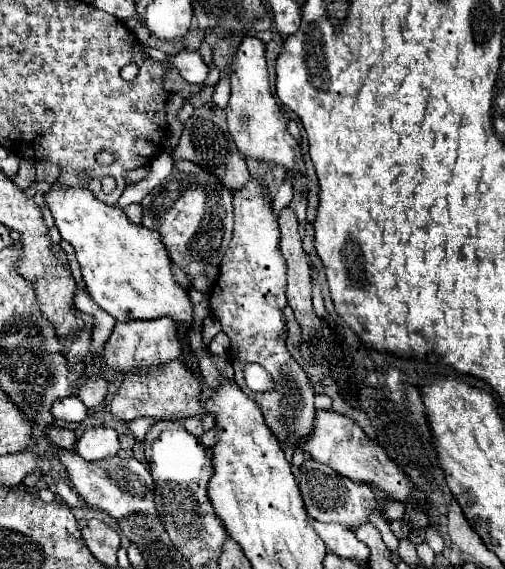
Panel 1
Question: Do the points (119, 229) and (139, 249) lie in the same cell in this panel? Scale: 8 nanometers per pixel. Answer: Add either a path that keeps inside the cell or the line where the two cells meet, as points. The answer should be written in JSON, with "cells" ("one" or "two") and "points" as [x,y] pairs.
{"cells":"one","points":[[130,238]]}

